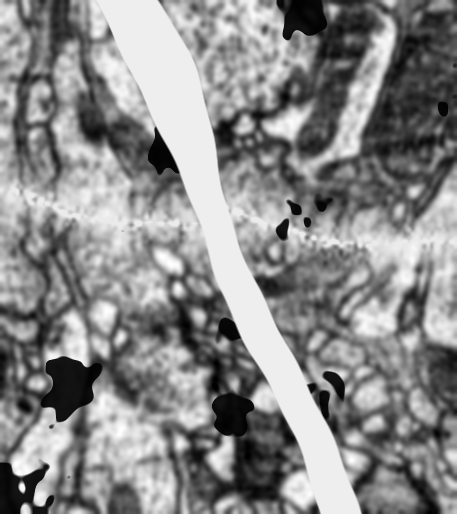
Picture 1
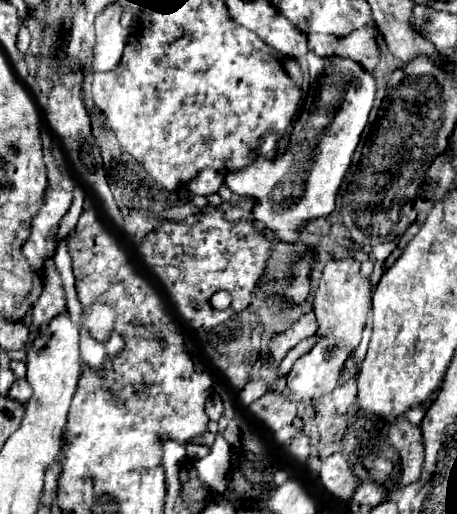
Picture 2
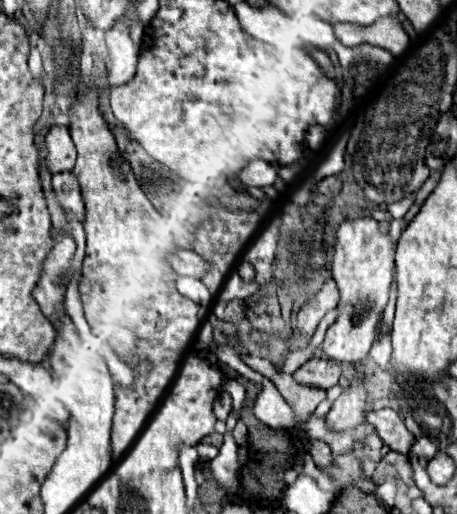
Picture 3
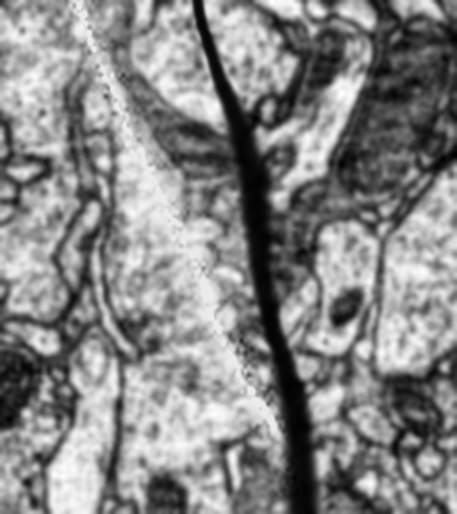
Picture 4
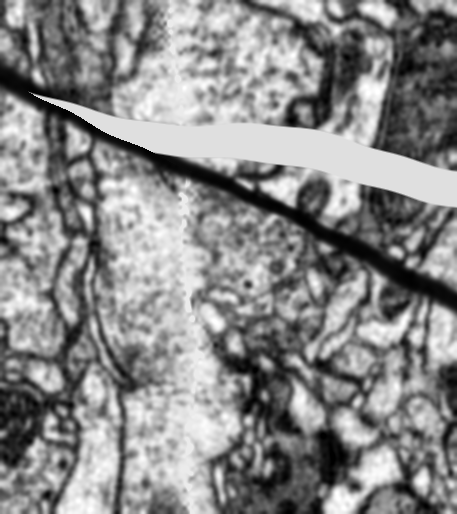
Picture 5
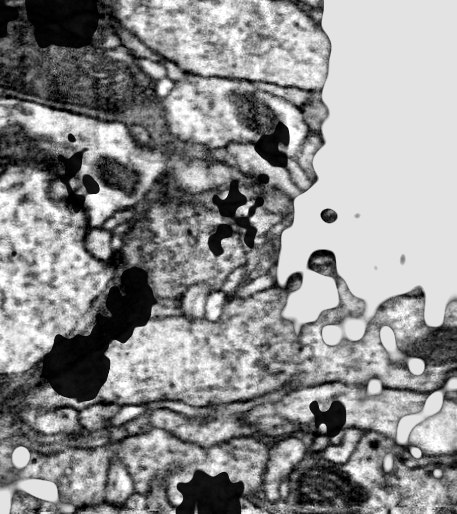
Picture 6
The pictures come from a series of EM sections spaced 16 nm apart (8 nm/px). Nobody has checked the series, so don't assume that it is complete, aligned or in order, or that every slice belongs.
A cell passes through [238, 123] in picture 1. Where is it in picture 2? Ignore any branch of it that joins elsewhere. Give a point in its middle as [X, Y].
[208, 183]

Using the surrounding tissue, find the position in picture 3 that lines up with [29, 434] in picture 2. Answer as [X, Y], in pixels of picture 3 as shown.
[75, 455]

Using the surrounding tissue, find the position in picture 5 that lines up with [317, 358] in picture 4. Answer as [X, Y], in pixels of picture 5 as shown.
[370, 351]

